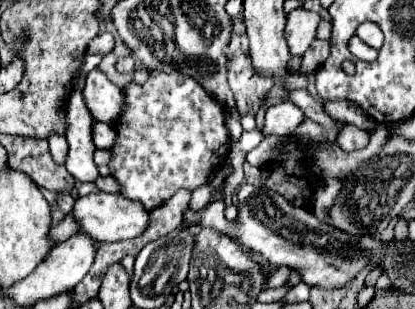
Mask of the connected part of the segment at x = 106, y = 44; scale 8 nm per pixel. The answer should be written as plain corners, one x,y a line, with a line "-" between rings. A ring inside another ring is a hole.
102,33
102,35
96,35
94,41
90,41
90,45
86,47
86,53
88,55
98,55
98,53
106,55
106,53
112,51
112,47
114,47
112,35
110,33

